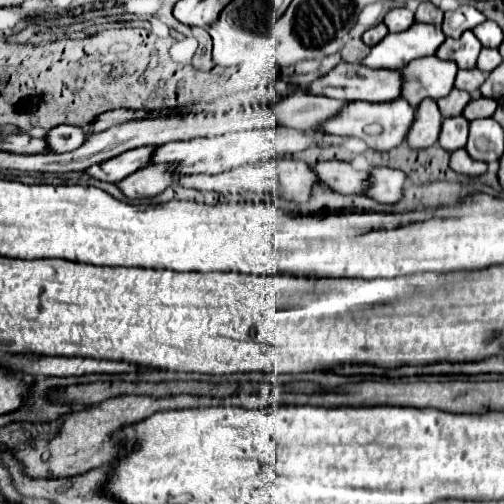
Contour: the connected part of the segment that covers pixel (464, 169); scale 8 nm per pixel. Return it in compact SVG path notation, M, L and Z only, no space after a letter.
M458 149L450 155L450 167L456 173L462 173L462 175L482 175L482 173L486 173L486 163L474 161L464 149Z

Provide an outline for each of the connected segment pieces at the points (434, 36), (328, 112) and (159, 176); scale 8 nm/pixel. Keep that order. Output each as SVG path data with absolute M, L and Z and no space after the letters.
M414 23L402 33L388 33L378 45L372 47L362 65L370 69L402 69L412 59L434 55L444 39L446 35L440 27Z
M304 87L296 89L290 97L284 97L276 103L274 111L284 127L294 127L302 131L318 131L318 127L336 115L346 101L310 95Z
M150 165L134 171L126 179L118 181L116 187L128 197L128 199L142 199L142 197L156 197L166 187L170 187L178 175L170 175L170 169L166 165Z

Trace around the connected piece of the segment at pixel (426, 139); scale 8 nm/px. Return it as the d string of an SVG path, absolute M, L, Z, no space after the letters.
M424 99L416 111L418 111L418 119L414 119L414 127L410 127L410 135L406 137L406 143L414 149L426 149L438 141L442 115L434 99Z

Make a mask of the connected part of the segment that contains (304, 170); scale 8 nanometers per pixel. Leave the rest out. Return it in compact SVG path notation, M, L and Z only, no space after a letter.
M278 159L276 167L278 167L278 187L282 185L280 195L284 199L292 199L298 203L306 201L310 197L310 187L316 181L316 175L310 171L310 165L294 159Z

